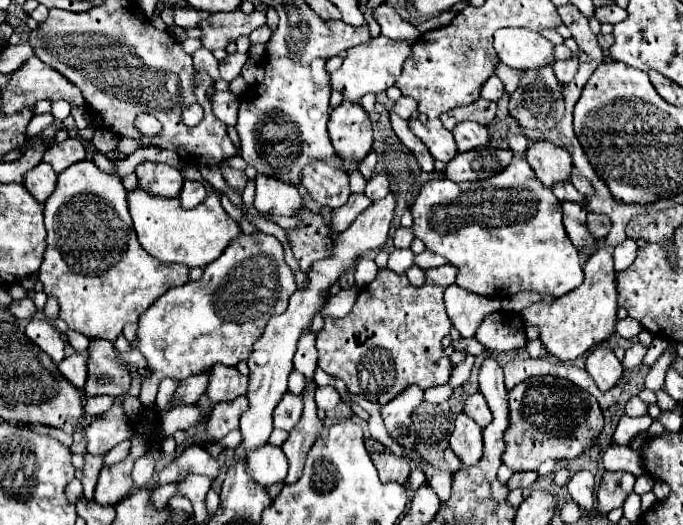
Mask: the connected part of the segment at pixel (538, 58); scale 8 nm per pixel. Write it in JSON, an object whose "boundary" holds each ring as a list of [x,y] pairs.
{"boundary":[[[499,28],[495,32],[495,52],[503,64],[517,70],[541,68],[553,62],[553,44],[539,32],[523,28]]]}

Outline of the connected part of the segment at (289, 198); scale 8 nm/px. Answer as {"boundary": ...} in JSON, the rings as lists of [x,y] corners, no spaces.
{"boundary":[[[257,174],[257,192],[255,192],[255,208],[259,212],[277,214],[277,216],[291,216],[301,206],[303,200],[291,182],[267,178],[265,174]]]}

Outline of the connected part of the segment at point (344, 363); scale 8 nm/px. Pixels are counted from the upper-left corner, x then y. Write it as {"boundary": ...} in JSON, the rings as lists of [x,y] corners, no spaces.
{"boundary":[[[445,264],[427,270],[427,282],[415,288],[405,274],[395,274],[389,268],[379,270],[377,278],[359,292],[353,310],[345,318],[325,318],[325,326],[315,340],[319,352],[317,366],[341,378],[351,394],[365,396],[381,406],[411,384],[423,390],[445,384],[453,364],[443,356],[441,346],[451,328],[443,292],[455,282],[455,276],[455,266]]]}

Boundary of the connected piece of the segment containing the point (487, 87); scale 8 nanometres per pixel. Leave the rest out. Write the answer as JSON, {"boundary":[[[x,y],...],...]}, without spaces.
{"boundary":[[[497,76],[487,78],[487,82],[481,86],[481,98],[485,100],[499,100],[505,94],[505,86]]]}

